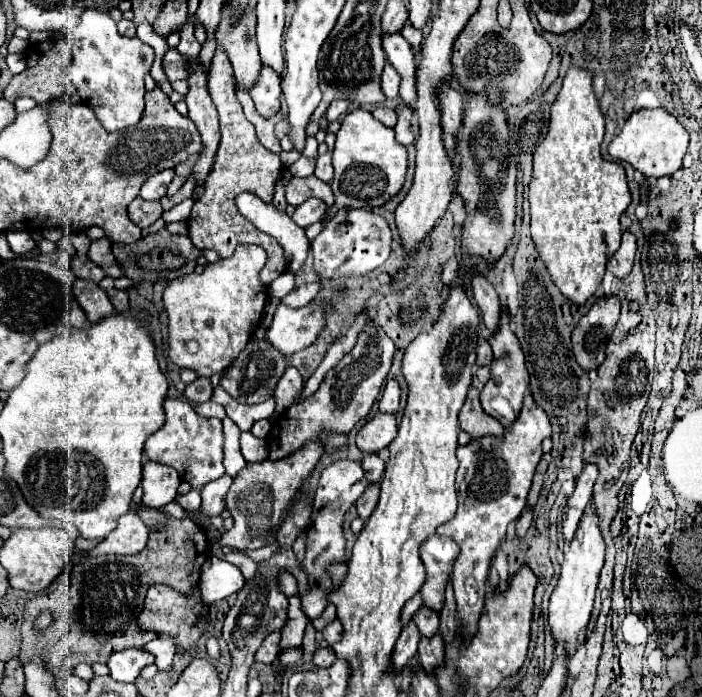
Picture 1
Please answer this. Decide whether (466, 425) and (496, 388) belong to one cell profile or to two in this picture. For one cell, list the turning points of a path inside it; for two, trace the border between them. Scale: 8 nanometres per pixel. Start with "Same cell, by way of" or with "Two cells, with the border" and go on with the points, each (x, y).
Two cells, with the border (481, 391), (481, 405), (484, 407), (484, 410), (487, 413), (489, 413), (489, 415), (492, 415), (494, 418), (497, 418), (506, 428)

